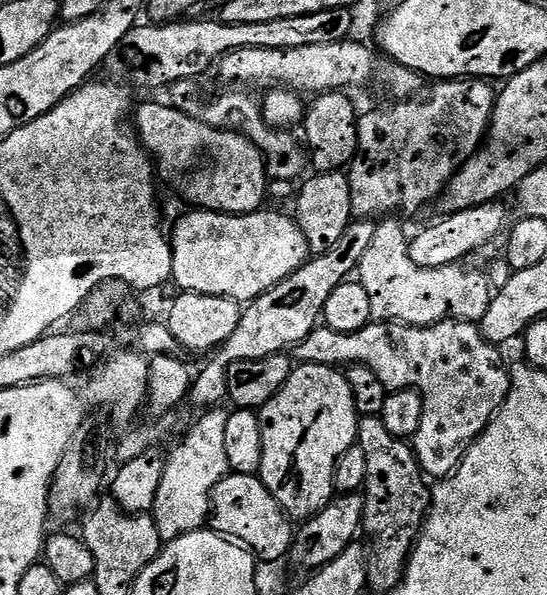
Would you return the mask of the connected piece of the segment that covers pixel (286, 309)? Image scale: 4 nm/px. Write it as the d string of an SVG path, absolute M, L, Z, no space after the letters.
M351 221L349 228L344 232L344 236L340 236L340 240L336 240L336 244L326 254L311 257L288 280L276 284L268 292L261 294L255 302L249 303L242 311L240 324L236 324L236 332L232 332L232 336L228 336L228 340L224 345L213 351L211 358L214 359L199 374L197 372L193 375L188 395L189 404L202 406L201 408L214 408L222 404L222 401L225 403L228 398L226 392L226 373L228 368L232 368L232 364L247 362L248 360L260 360L273 354L290 352L293 351L295 346L299 346L319 325L324 304L328 304L328 296L332 296L332 292L336 292L339 284L347 281L357 271L358 265L364 257L364 252L368 251L368 248L371 247L376 230L377 228L373 221Z

